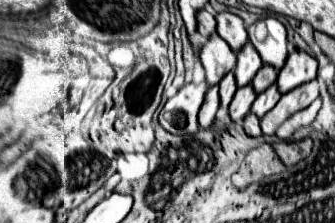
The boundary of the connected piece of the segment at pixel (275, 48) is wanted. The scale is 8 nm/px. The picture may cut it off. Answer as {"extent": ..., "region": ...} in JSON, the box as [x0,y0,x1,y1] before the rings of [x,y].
{"extent":[248,17,288,71],"region":[[[274,17],[266,19],[266,27],[268,27],[268,37],[264,41],[258,41],[254,37],[254,33],[248,31],[250,41],[256,47],[256,51],[260,53],[262,61],[272,65],[276,71],[280,71],[284,61],[286,61],[286,55],[288,55],[288,51],[286,51],[286,27]]]}

